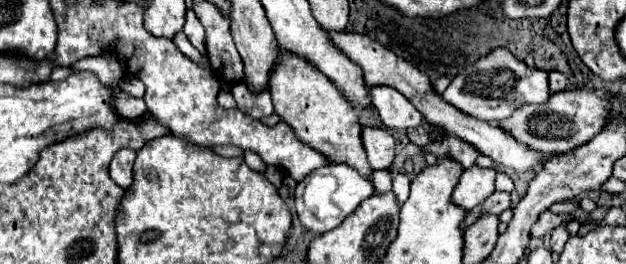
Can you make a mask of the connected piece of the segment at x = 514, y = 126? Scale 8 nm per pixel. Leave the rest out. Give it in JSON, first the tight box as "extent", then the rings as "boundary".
{"extent":[498,89,610,157],"boundary":[[[574,89],[574,91],[554,93],[546,103],[540,105],[524,103],[510,117],[498,121],[498,125],[504,131],[508,131],[516,141],[528,147],[536,147],[538,151],[552,157],[552,155],[566,153],[574,147],[580,147],[588,143],[594,135],[598,135],[606,125],[608,111],[610,111],[608,99],[596,97],[588,89]]]}

